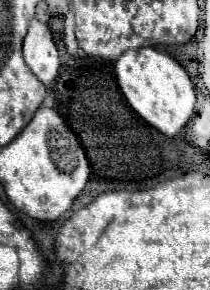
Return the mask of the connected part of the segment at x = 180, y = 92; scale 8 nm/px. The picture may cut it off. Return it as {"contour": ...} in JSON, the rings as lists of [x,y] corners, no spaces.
{"contour":[[[153,47],[125,51],[125,55],[121,55],[121,59],[115,63],[115,79],[129,107],[151,127],[155,127],[167,137],[175,137],[193,115],[193,83],[187,71],[171,55],[163,51],[157,51]]]}

